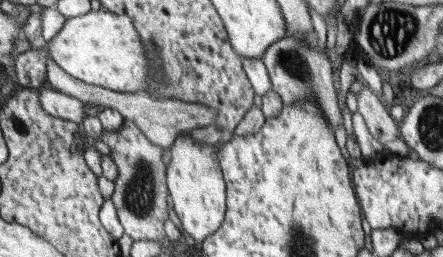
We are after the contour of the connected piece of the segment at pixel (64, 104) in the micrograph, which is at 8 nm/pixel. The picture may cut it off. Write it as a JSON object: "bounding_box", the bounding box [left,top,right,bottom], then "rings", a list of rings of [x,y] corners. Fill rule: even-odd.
{"bounding_box":[41,86,89,122],"rings":[[[48,86],[42,87],[41,102],[43,109],[55,119],[68,119],[70,122],[82,122],[89,114],[87,106],[80,100]]]}

